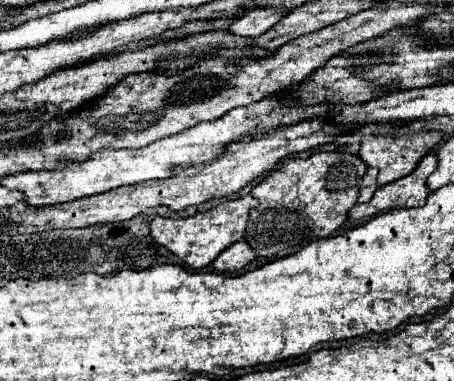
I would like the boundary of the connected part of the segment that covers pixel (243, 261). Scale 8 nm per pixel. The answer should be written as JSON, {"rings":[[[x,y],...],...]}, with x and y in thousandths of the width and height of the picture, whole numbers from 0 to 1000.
{"rings":[[[537,630],[511,640],[507,651],[498,651],[480,682],[471,682],[471,703],[480,714],[520,714],[520,709],[533,709],[546,688],[555,688],[564,677],[564,661],[559,651],[551,651],[551,640],[542,640]]]}

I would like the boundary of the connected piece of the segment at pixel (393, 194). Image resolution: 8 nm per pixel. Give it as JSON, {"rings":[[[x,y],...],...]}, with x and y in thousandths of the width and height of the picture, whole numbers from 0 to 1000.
{"rings":[[[943,399],[938,415],[930,415],[930,425],[903,451],[903,462],[837,488],[815,530],[784,535],[771,551],[771,572],[793,577],[793,572],[819,572],[837,556],[855,556],[868,546],[930,541],[947,509],[938,472],[956,446],[960,446],[960,399]]]}

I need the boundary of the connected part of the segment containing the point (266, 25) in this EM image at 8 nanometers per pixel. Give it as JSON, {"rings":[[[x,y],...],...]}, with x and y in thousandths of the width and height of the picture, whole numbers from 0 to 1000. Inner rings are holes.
{"rings":[[[542,31],[542,42],[520,47],[502,79],[520,94],[573,94],[577,84],[595,79],[617,47],[621,31]]]}

